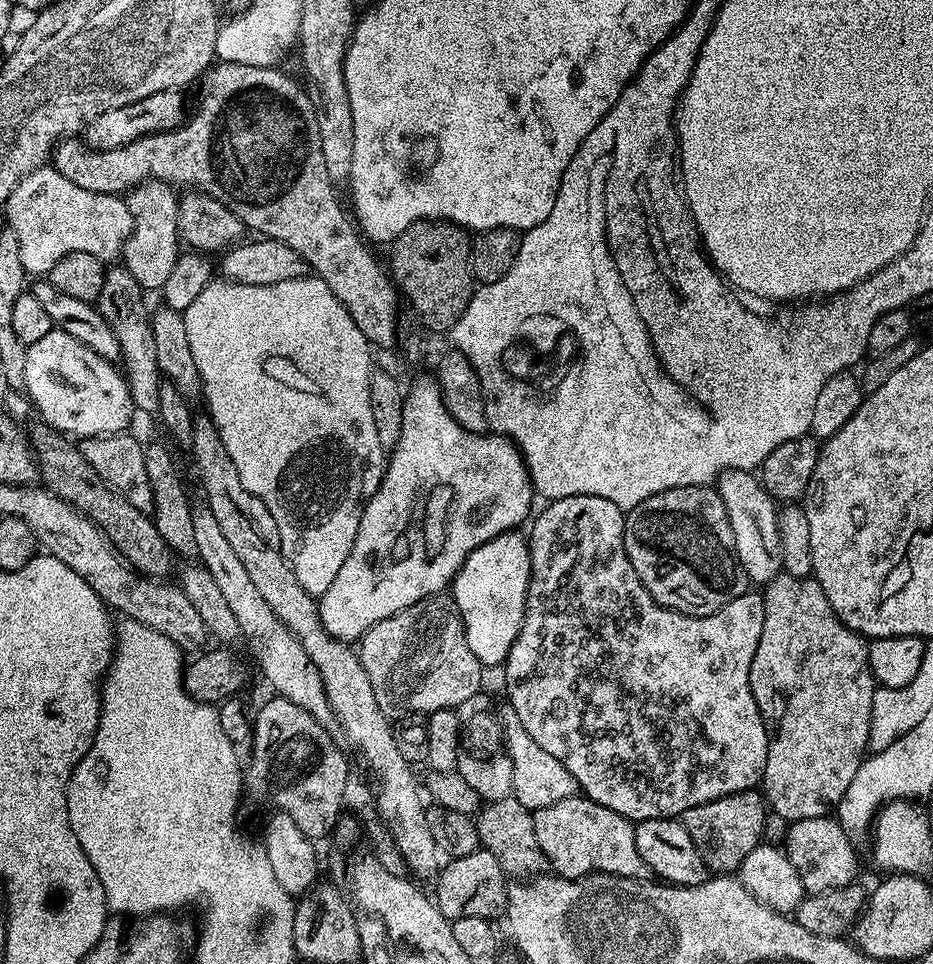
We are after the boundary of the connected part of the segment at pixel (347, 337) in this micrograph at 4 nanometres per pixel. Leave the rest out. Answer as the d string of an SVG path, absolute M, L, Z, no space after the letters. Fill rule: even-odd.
M305 274L293 280L290 284L271 284L270 286L250 286L249 284L241 284L235 280L227 278L213 279L204 285L202 294L198 294L198 298L194 298L194 302L190 302L190 306L183 312L184 325L186 326L186 339L190 342L190 354L194 354L194 366L198 366L198 374L200 375L200 387L202 389L202 400L208 403L207 411L210 413L214 426L219 428L220 437L226 446L226 454L230 454L230 458L234 461L234 467L238 469L238 478L242 478L242 486L245 493L260 499L264 503L264 508L270 515L276 516L276 528L280 532L296 532L296 561L294 567L296 569L296 577L306 591L319 594L325 592L330 586L330 582L334 582L334 574L338 574L338 570L342 570L342 562L346 562L346 554L350 554L350 546L354 546L354 538L358 534L358 522L364 513L364 503L370 499L375 490L373 488L352 488L352 440L336 440L336 424L372 424L372 411L370 410L370 378L374 371L374 363L372 364L373 349L368 343L368 339L362 334L362 330L358 330L358 326L354 326L354 318L350 318L348 311L342 306L342 302L338 302L338 298L330 290L330 286L326 286L326 282L322 282L315 275ZM266 476L280 476L280 488L260 488Z

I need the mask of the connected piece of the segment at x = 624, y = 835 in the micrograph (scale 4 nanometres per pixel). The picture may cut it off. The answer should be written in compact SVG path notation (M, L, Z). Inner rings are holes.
M583 794L567 796L562 802L554 802L554 806L535 809L532 821L534 838L538 838L538 846L555 875L565 876L567 880L581 880L591 872L637 878L645 875L638 846L634 846L633 821Z

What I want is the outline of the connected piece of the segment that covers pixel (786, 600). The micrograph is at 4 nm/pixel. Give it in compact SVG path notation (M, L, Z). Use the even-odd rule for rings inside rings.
M781 571L779 576L774 577L769 584L763 585L762 595L764 598L764 621L762 622L762 638L758 638L758 650L754 654L754 662L750 662L750 690L754 694L754 702L758 706L760 711L760 717L765 722L770 722L767 725L768 729L768 757L766 758L766 766L764 767L764 775L762 777L762 795L766 801L767 807L772 808L781 816L779 819L784 822L791 822L794 820L801 820L802 818L818 818L819 816L829 815L835 809L836 805L840 803L842 794L846 794L846 786L850 786L850 782L854 779L854 774L858 774L858 766L861 760L866 755L866 749L868 748L868 735L872 729L872 703L874 702L874 694L878 687L878 683L875 677L869 672L868 664L868 647L865 637L861 636L859 632L850 630L840 619L834 614L834 610L830 606L830 602L826 598L826 594L822 590L822 586L814 579L806 576L791 576L789 572Z

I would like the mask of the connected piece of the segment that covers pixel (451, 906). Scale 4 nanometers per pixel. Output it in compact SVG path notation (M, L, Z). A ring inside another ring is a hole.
M478 850L474 854L449 859L447 863L448 865L445 868L443 865L439 869L438 875L435 877L435 880L437 880L434 899L438 910L448 921L451 922L458 918L486 918L487 920L495 921L496 916L503 917L505 915L508 906L509 881L506 879L506 874L502 870L498 858L494 858L494 854Z

